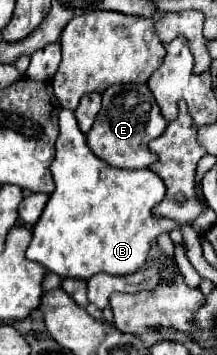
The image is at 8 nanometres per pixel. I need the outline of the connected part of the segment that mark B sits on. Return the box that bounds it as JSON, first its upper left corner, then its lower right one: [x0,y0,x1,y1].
[27,110,177,280]

